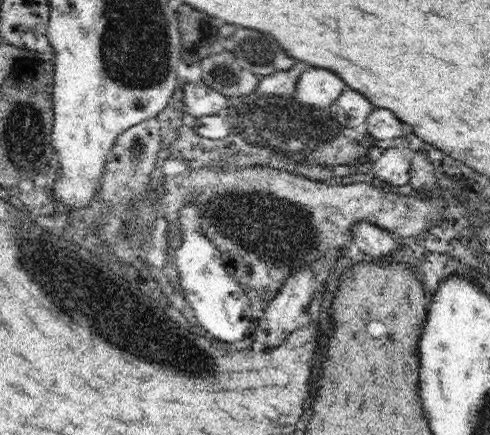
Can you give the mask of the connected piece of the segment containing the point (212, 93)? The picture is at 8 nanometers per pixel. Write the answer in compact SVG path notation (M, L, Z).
M204 81L189 82L184 89L183 102L191 118L216 114L226 114L232 101L221 92L208 88Z

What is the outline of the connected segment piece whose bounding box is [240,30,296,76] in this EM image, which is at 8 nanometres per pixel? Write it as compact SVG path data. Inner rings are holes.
M250 30L250 36L244 36L240 48L244 50L248 66L260 66L261 76L272 74L276 70L288 70L296 64L296 60L288 56L270 34L258 30Z

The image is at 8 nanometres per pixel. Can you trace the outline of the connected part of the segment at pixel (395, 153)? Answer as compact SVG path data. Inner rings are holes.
M387 148L373 164L380 180L392 186L404 186L410 178L410 154L404 148Z

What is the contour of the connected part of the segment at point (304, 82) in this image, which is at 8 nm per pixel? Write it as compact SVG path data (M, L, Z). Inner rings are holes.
M308 68L300 72L294 96L313 107L328 107L344 92L344 80L326 68Z

